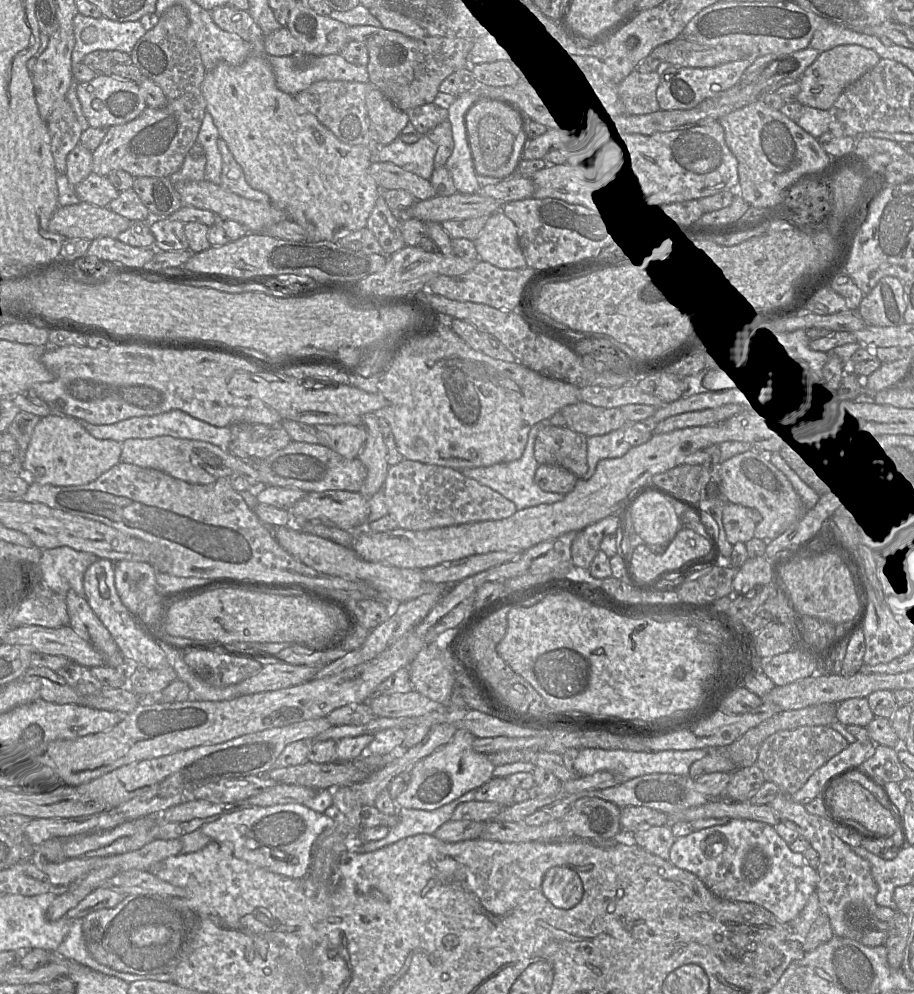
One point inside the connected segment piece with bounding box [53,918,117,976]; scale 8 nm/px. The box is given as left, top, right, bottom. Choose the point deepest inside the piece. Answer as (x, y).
(73, 947)

